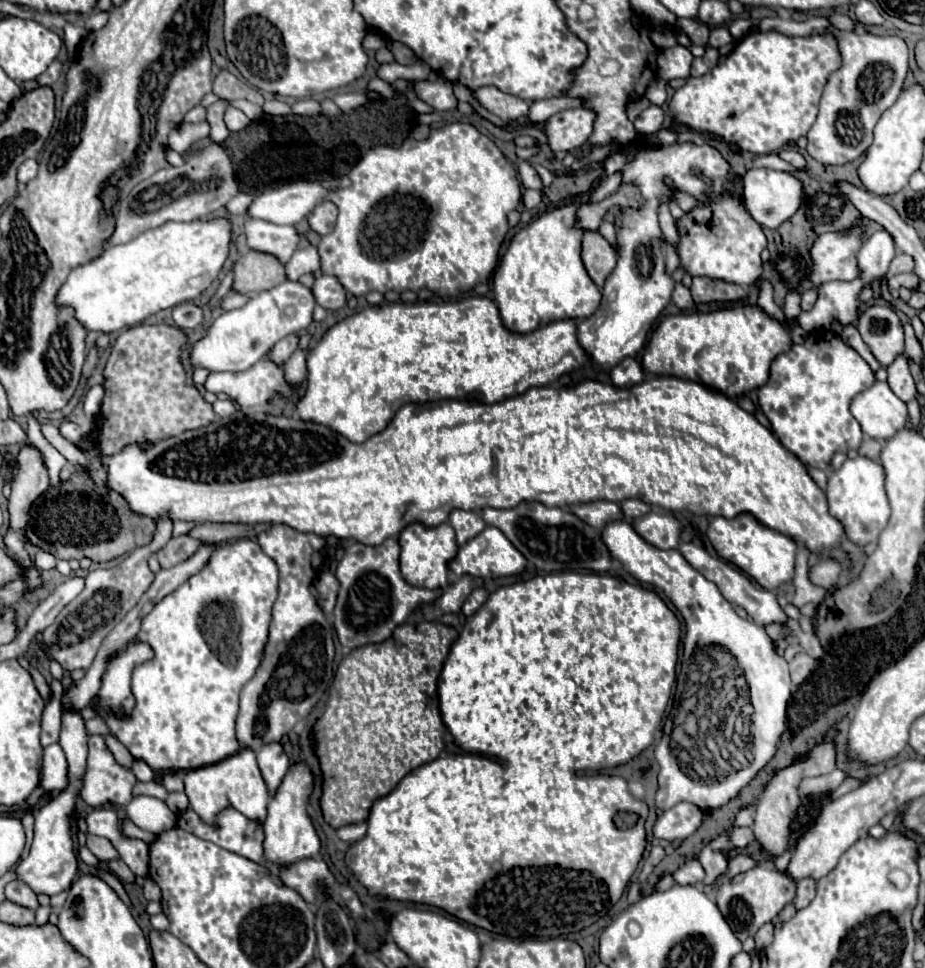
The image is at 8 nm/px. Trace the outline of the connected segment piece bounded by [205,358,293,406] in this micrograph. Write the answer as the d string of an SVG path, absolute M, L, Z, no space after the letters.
M261 358L255 366L243 372L215 372L205 380L205 390L215 394L225 394L237 400L239 406L267 406L273 394L283 394L291 400L293 392L285 384L283 368L275 362Z

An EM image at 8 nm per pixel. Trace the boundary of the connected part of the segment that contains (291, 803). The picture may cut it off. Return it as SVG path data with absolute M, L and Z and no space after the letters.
M299 762L291 766L287 776L283 778L283 784L279 786L277 794L271 798L267 806L267 820L263 824L263 834L265 834L263 856L267 862L273 862L275 866L289 866L299 860L313 858L321 848L319 836L305 810L311 794L311 782L313 782L313 774L305 764Z

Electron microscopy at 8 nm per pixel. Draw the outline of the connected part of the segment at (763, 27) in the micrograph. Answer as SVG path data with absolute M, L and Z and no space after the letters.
M823 16L809 18L805 22L795 22L795 20L785 20L785 18L763 18L759 22L761 32L777 30L777 32L789 34L789 36L811 36L811 34L825 32L827 28L831 28L831 22Z

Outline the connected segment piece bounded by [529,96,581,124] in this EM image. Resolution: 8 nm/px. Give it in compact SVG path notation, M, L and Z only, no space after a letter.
M551 98L551 100L535 100L529 104L529 120L531 122L543 122L549 116L561 112L561 110L569 110L569 108L579 108L581 100L573 100L573 98Z

